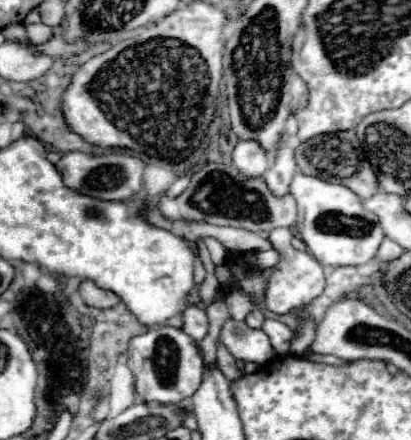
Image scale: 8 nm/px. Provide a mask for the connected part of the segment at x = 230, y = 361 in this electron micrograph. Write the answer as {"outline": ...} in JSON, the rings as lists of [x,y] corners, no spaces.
{"outline":[[[217,342],[217,368],[225,374],[227,380],[237,380],[239,376],[243,376],[243,372],[235,366],[235,358],[231,358],[231,354],[221,342]]]}

